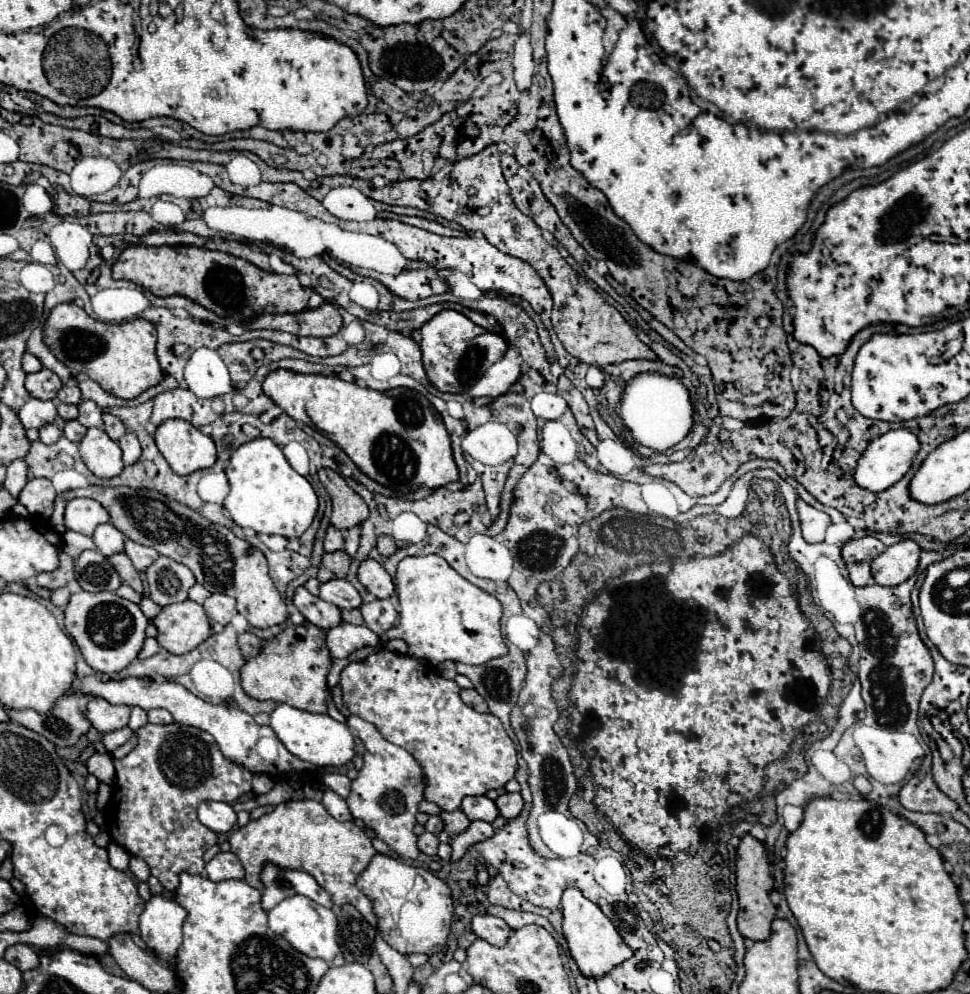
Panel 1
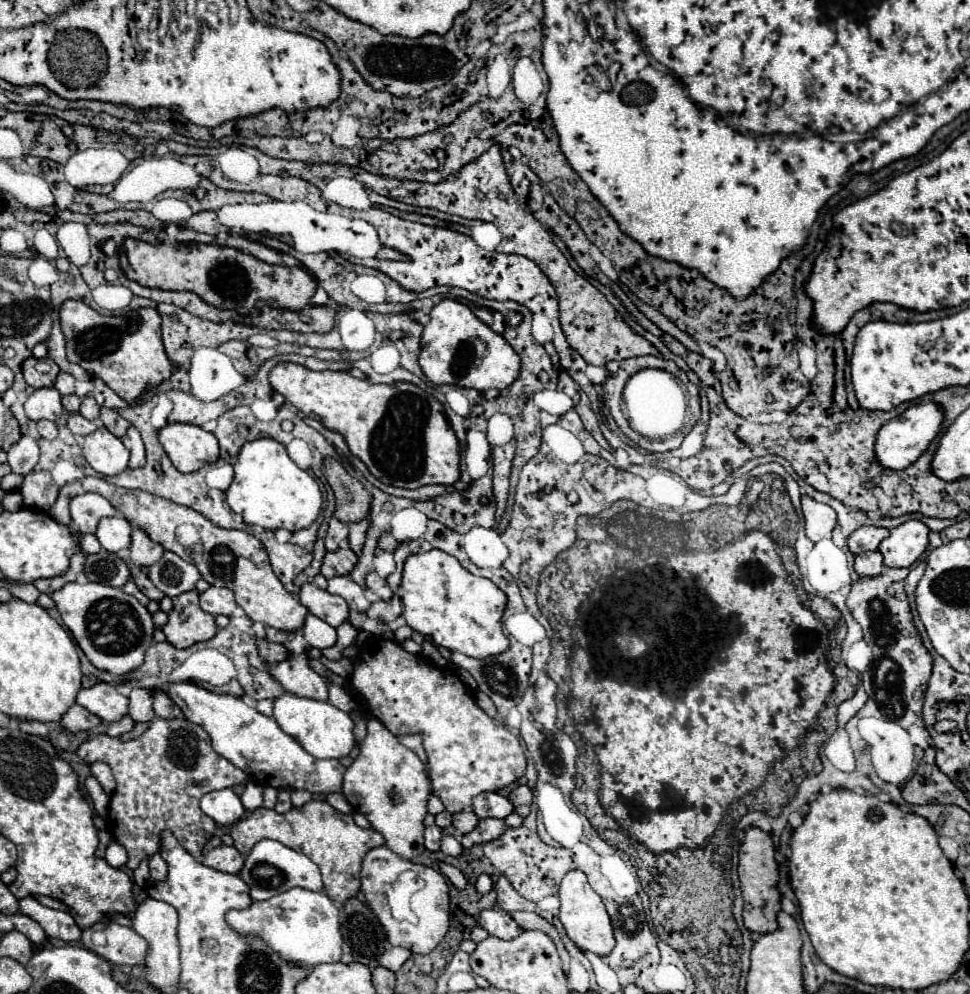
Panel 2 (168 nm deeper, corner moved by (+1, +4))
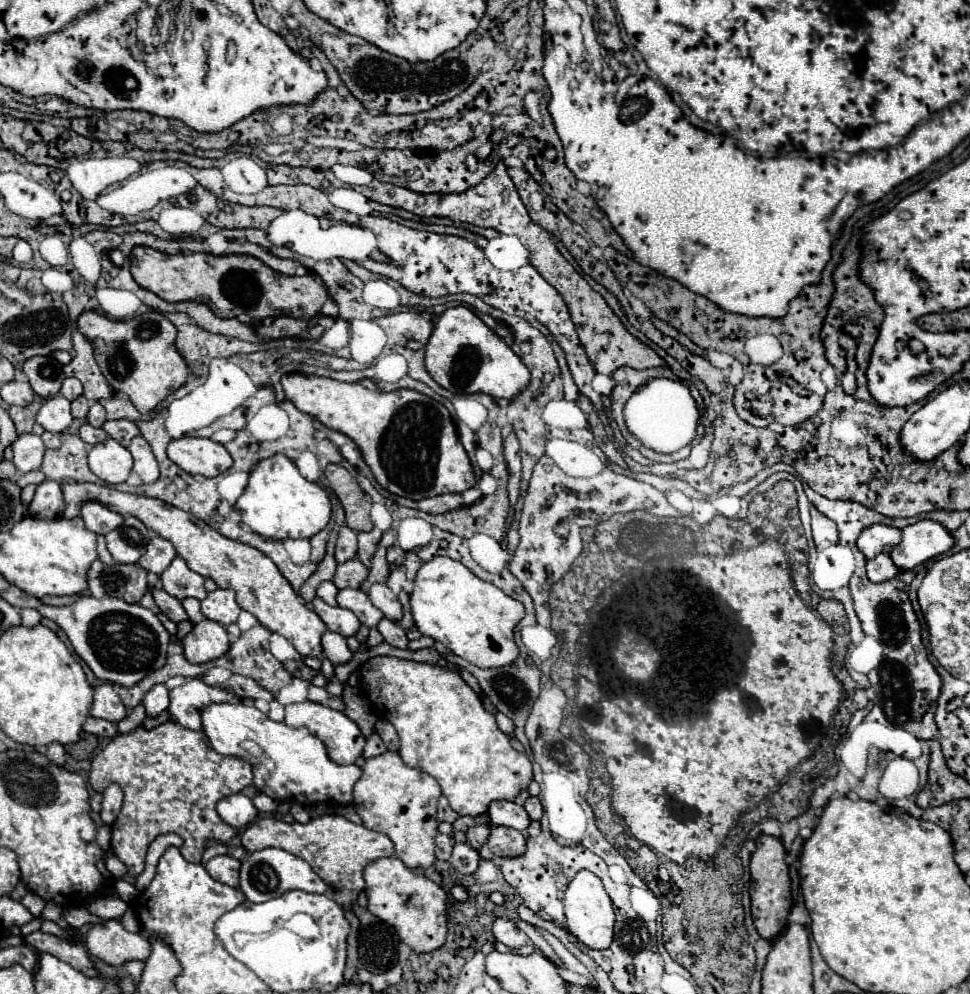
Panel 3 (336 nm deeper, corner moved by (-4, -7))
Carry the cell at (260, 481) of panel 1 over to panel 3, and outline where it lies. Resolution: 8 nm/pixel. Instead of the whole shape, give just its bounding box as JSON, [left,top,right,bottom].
[234,454,332,540]

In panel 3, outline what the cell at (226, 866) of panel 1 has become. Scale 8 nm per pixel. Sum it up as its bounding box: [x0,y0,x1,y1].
[206,856,240,886]

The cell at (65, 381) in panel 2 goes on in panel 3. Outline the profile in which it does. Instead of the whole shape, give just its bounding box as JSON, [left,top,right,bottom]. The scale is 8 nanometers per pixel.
[60,378,82,400]

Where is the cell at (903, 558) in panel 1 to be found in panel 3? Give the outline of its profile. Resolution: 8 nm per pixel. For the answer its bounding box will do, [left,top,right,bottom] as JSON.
[892,520,954,570]

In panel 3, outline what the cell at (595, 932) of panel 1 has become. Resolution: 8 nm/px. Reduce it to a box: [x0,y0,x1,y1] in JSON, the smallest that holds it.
[564,870,614,950]

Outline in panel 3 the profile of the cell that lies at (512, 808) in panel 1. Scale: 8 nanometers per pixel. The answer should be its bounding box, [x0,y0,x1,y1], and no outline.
[524,796,542,820]

